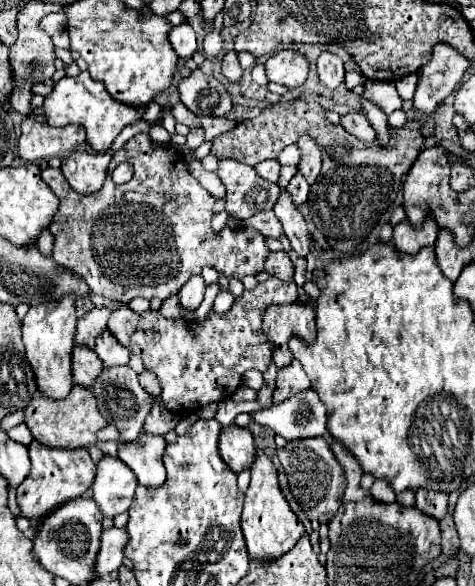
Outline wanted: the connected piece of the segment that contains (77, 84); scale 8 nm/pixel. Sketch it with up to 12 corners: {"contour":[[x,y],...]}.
{"contour":[[88,72],[64,76],[44,100],[48,124],[82,124],[110,148],[146,108],[112,100]]}

